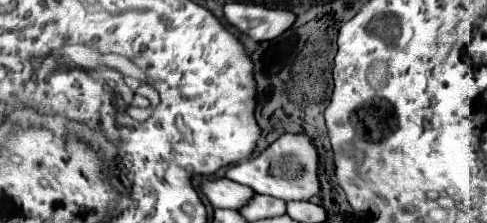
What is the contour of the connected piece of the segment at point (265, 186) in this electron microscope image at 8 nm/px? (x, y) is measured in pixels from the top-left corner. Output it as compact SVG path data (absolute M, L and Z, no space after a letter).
M283 134L275 140L263 154L257 158L249 158L227 168L227 178L251 186L257 194L267 194L281 198L285 202L291 200L309 200L321 192L319 182L319 150L313 144L313 138L307 134Z

